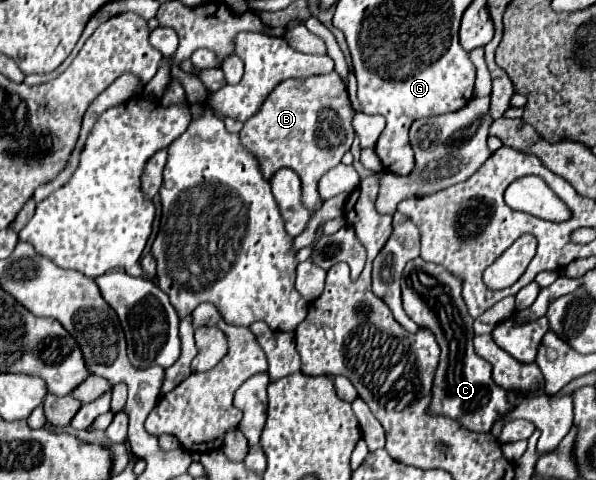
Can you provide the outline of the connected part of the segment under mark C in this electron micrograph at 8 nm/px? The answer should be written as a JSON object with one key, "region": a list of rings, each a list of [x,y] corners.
{"region":[[[417,257],[409,261],[401,277],[403,309],[419,327],[429,329],[441,347],[431,411],[453,417],[471,431],[489,433],[501,417],[513,411],[513,405],[507,401],[507,391],[491,379],[489,361],[477,357],[473,349],[473,317],[463,301],[461,285],[461,279],[449,273],[445,267]]]}

